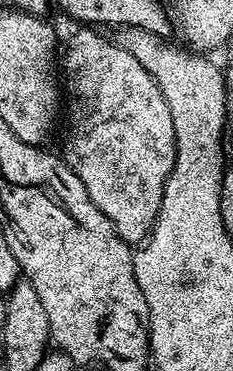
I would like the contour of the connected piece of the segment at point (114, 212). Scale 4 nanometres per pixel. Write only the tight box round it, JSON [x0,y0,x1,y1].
[60,25,176,245]

